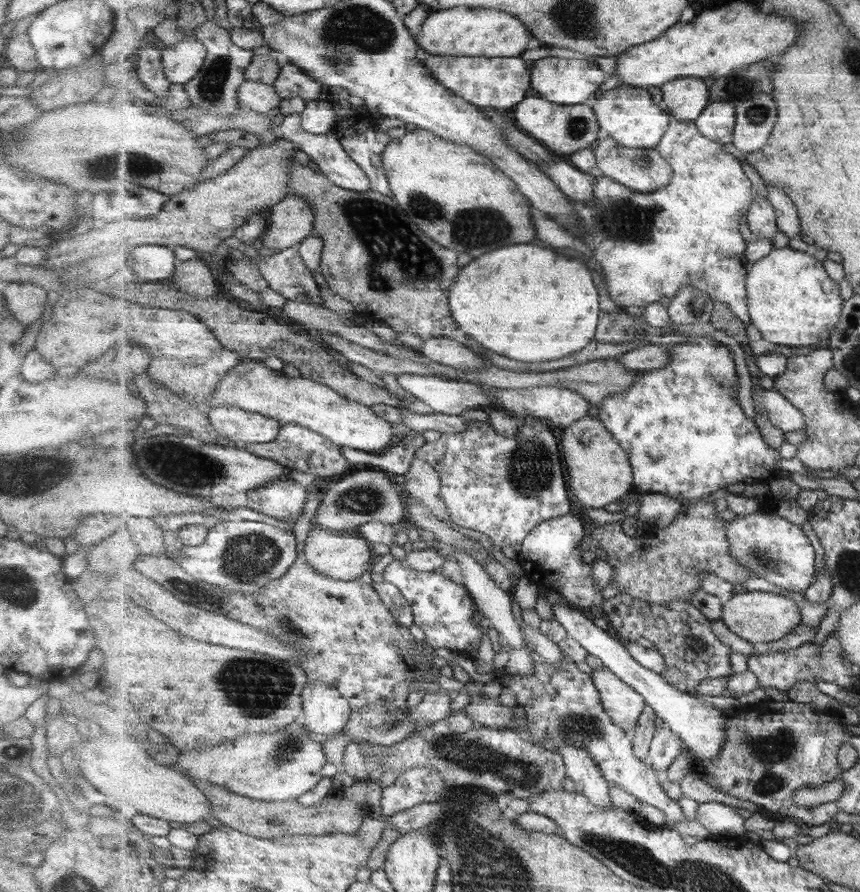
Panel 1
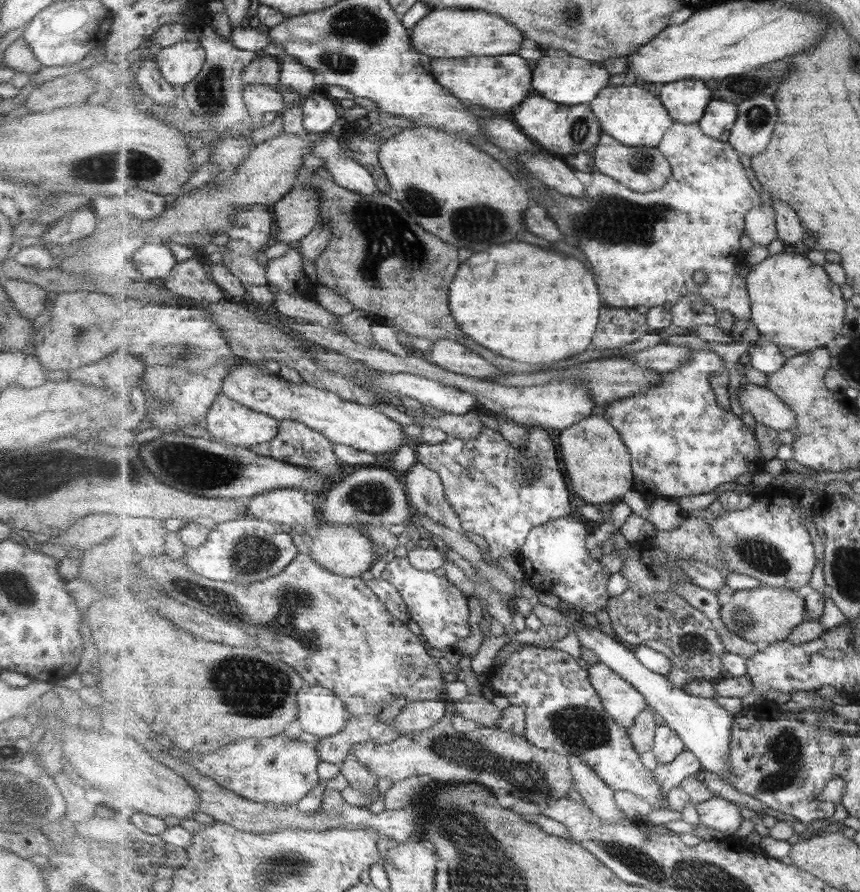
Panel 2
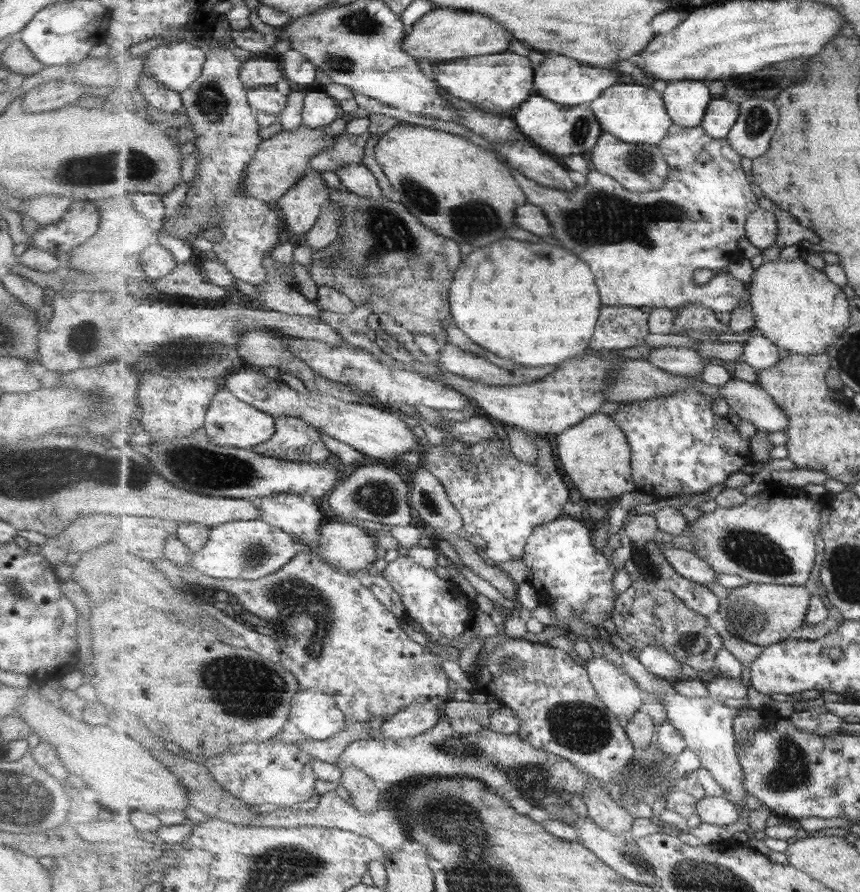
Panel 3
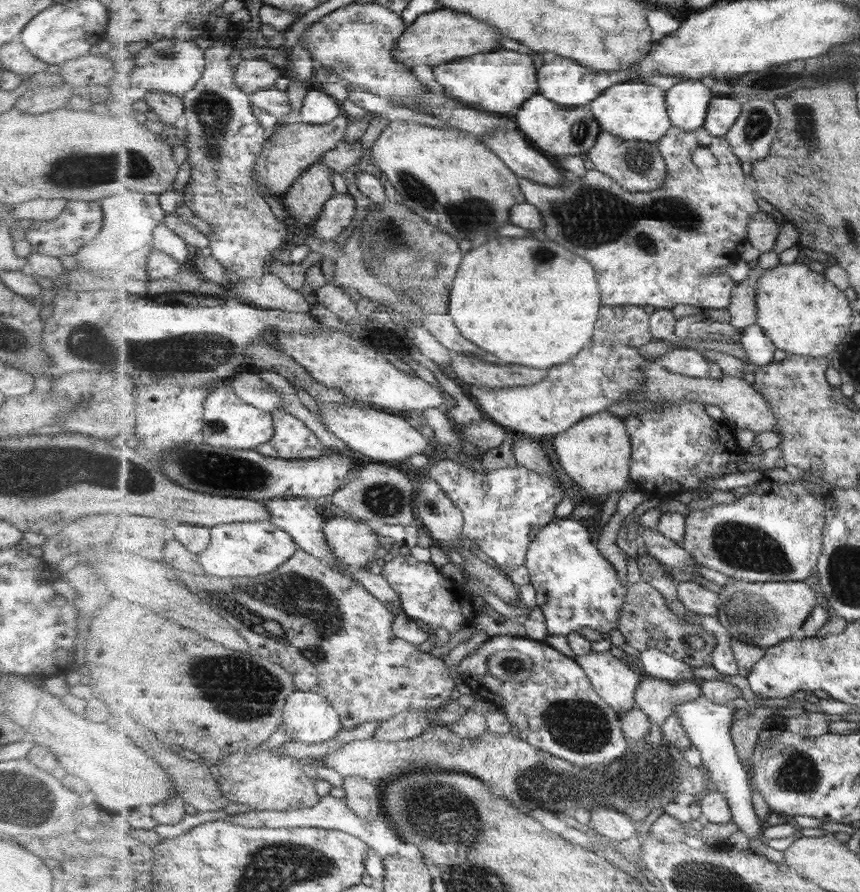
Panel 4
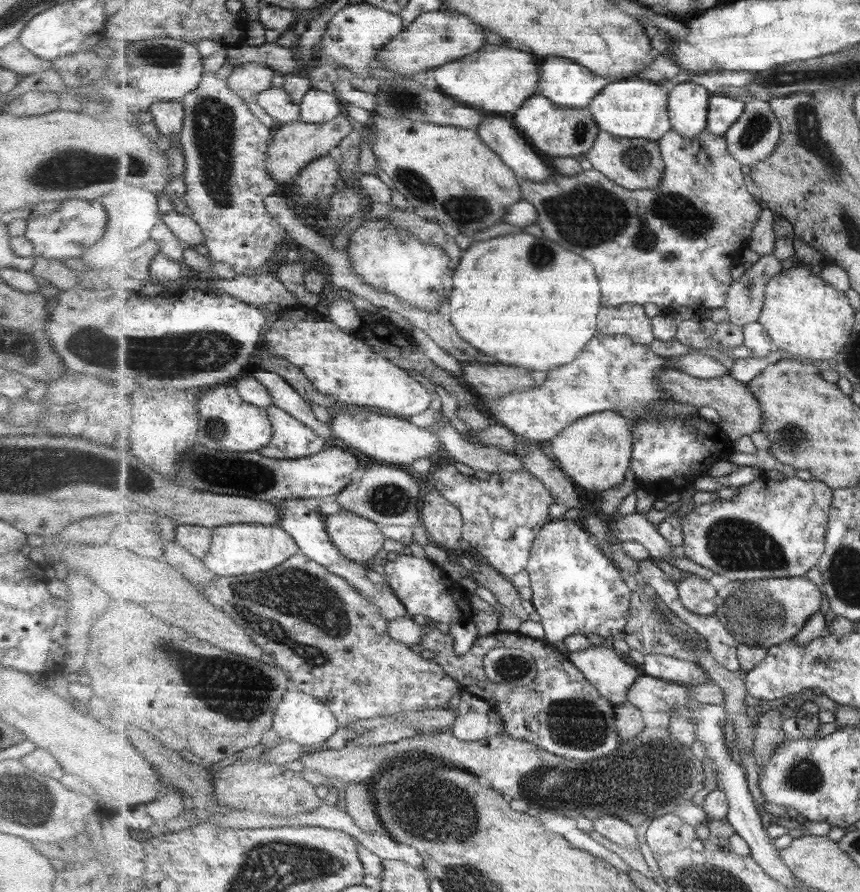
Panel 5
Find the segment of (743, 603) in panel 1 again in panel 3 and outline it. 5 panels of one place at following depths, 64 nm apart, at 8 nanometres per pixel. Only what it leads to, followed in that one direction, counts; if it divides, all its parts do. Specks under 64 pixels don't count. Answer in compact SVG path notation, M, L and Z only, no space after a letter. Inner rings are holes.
M749 583L728 590L728 595L720 600L720 614L725 621L726 629L747 642L765 647L793 638L795 632L806 624L810 610L811 593L803 586Z

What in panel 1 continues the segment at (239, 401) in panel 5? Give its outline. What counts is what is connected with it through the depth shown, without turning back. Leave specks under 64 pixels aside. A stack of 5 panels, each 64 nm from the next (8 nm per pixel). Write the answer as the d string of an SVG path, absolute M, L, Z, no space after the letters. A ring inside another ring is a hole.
M219 406L207 413L208 420L224 441L238 447L271 443L279 436L283 425L278 419L237 406Z

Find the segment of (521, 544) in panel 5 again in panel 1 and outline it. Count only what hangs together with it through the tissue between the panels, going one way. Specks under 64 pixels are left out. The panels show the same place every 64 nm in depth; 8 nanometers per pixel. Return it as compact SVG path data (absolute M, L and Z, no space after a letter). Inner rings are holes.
M517 418L520 422L520 433L513 438L507 438L507 435L499 434L498 430L489 422L470 421L469 428L465 432L458 432L457 434L442 434L439 439L432 442L425 442L416 450L416 456L423 461L430 463L435 470L439 472L442 478L442 497L446 502L447 508L451 513L452 520L459 526L464 528L471 528L477 530L481 534L485 534L497 548L504 546L515 546L518 542L526 540L526 536L542 522L547 522L552 518L559 518L571 514L571 498L569 498L569 490L563 478L563 466L561 464L561 456L559 456L559 442L557 436L549 430L545 422L540 420L529 419L527 422L522 422L522 419Z

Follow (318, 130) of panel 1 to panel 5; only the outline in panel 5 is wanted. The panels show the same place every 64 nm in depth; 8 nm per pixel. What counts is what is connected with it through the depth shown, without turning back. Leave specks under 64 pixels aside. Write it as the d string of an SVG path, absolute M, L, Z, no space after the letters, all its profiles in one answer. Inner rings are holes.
M309 89L300 104L300 121L309 124L323 124L344 113L345 105L335 93Z

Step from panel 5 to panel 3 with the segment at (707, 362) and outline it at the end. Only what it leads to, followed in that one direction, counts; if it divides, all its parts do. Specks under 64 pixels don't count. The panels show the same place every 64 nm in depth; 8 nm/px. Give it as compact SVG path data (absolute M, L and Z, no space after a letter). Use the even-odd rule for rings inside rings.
M671 346L651 350L647 362L677 376L698 376L703 372L703 357L698 350Z

